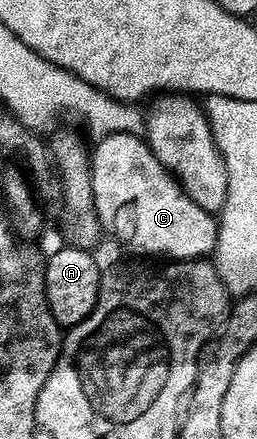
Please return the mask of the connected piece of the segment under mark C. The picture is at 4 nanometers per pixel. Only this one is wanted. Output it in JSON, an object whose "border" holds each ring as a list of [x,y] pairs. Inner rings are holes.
{"border":[[[113,133],[107,137],[101,138],[97,142],[98,146],[93,146],[90,154],[90,174],[92,175],[92,195],[94,196],[94,209],[98,212],[98,222],[102,224],[103,230],[107,234],[114,233],[114,237],[127,249],[130,253],[143,253],[143,258],[154,259],[150,257],[162,256],[162,259],[169,259],[170,261],[196,261],[199,259],[206,259],[213,254],[218,239],[218,223],[219,218],[213,213],[204,210],[203,207],[198,206],[193,202],[192,198],[185,192],[181,185],[178,184],[174,174],[169,173],[160,163],[160,159],[156,159],[156,155],[146,144],[145,140],[136,133]]]}

